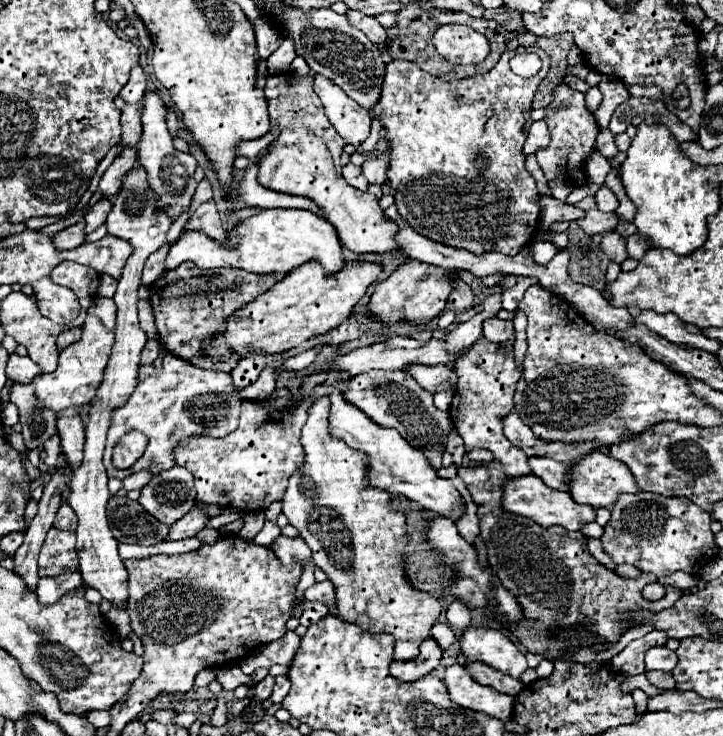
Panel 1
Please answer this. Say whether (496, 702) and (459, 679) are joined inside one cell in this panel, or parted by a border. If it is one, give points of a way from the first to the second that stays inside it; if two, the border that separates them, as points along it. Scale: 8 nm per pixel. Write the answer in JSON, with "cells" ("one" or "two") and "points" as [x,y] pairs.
{"cells":"one","points":[[480,691]]}

